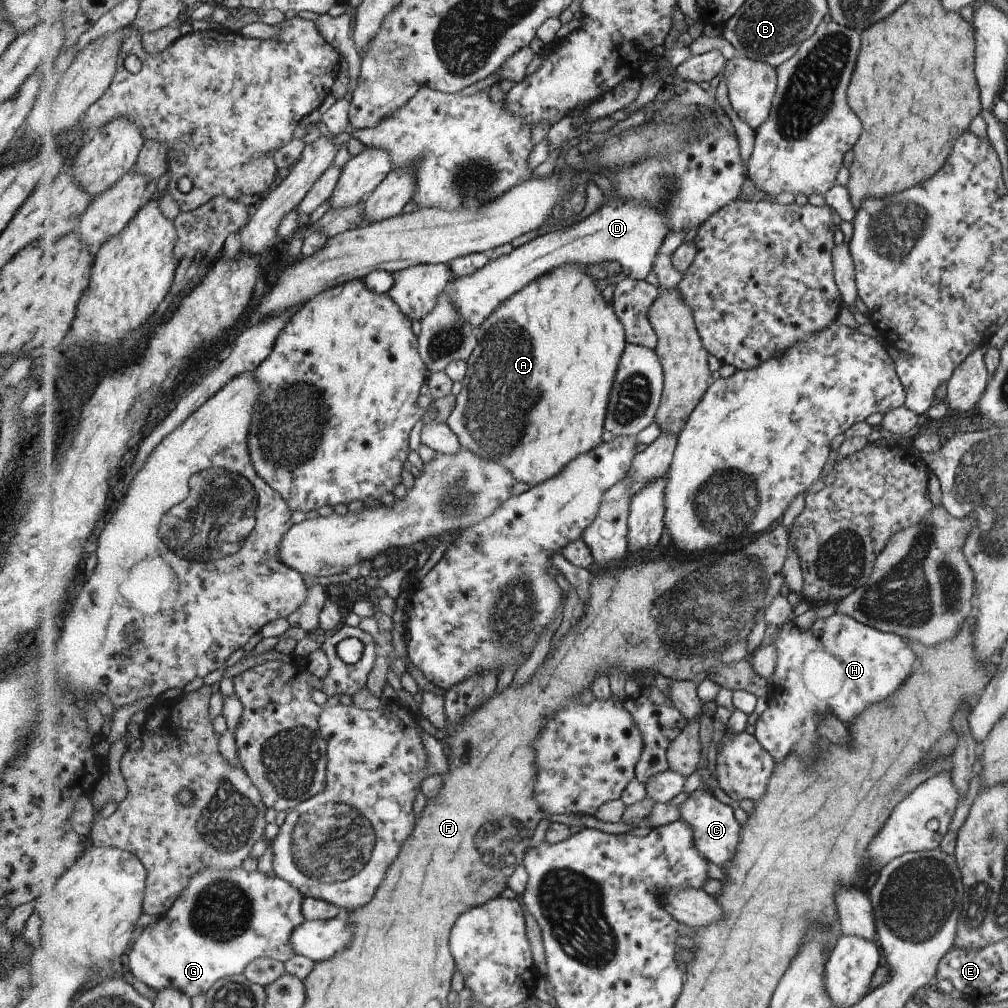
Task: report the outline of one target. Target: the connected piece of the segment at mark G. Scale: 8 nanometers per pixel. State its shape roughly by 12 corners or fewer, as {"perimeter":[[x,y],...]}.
{"perimeter":[[203,869],[129,970],[191,998],[296,955],[302,892]]}

